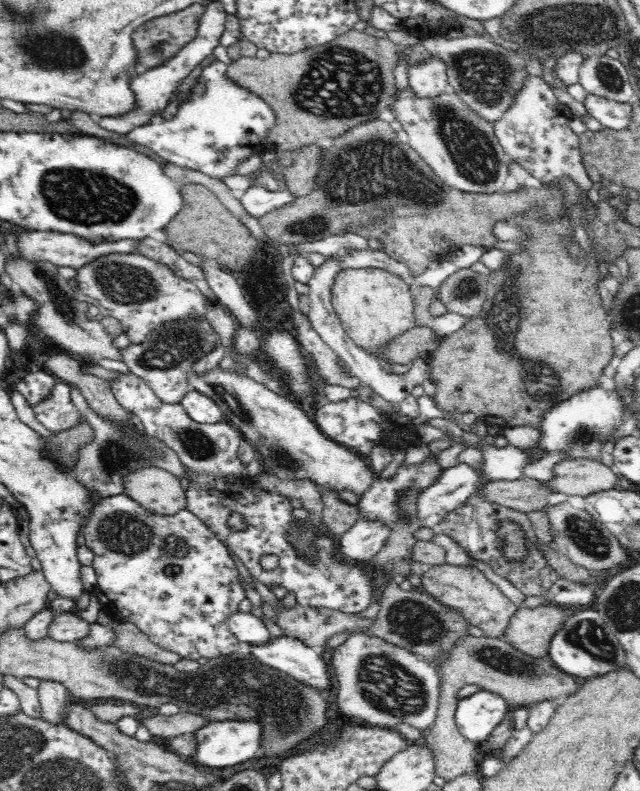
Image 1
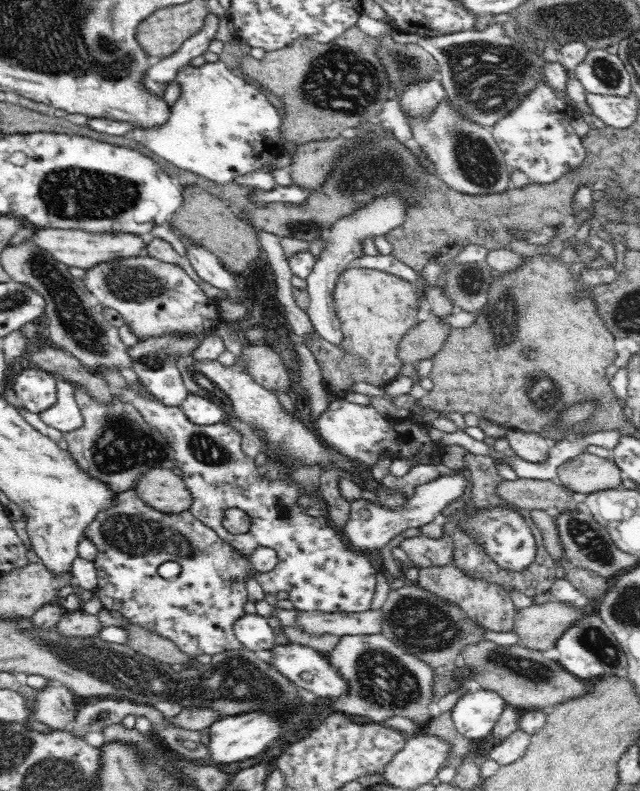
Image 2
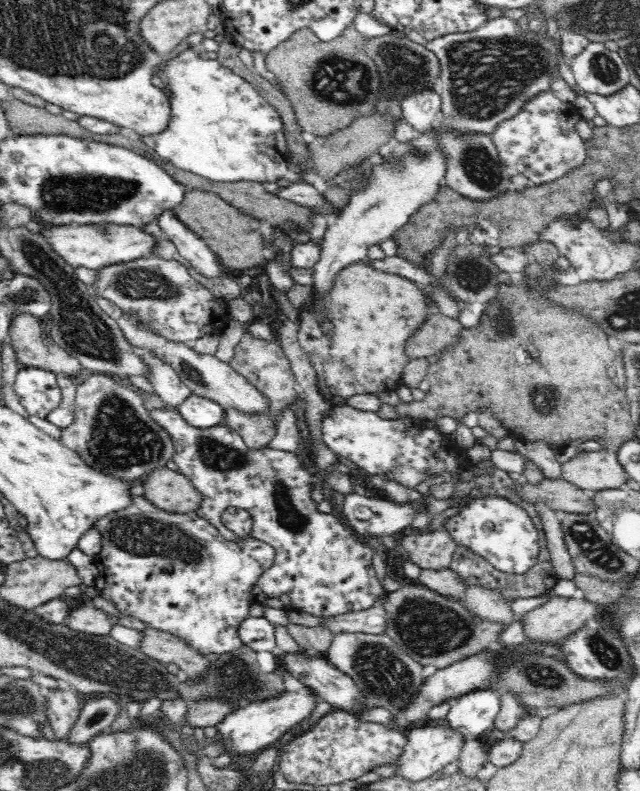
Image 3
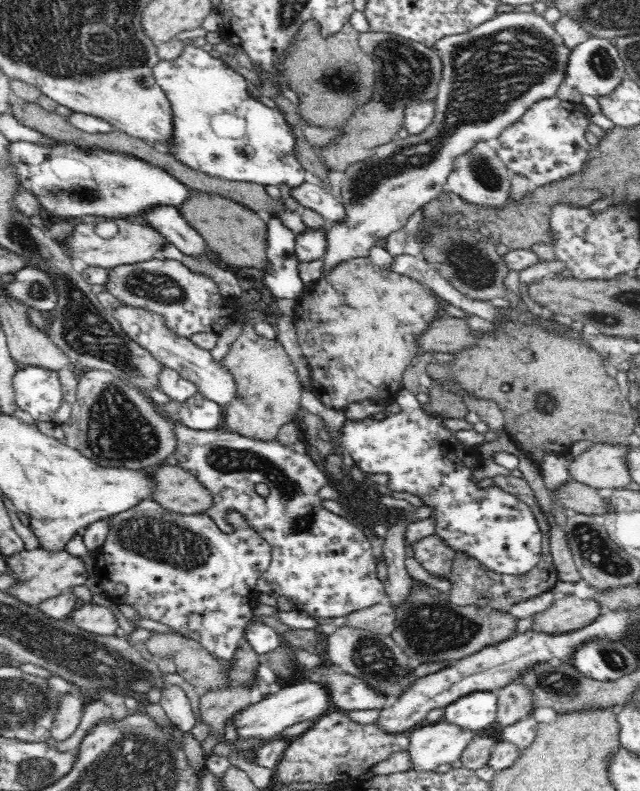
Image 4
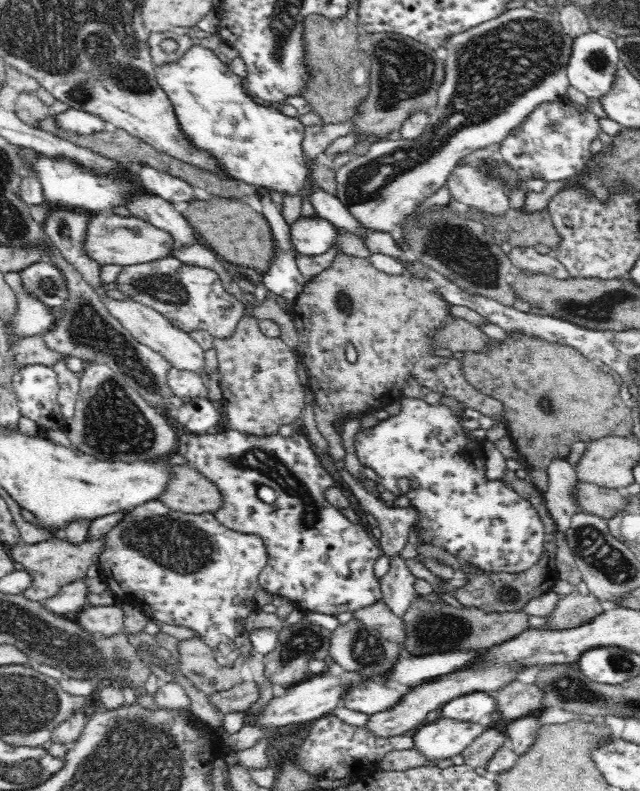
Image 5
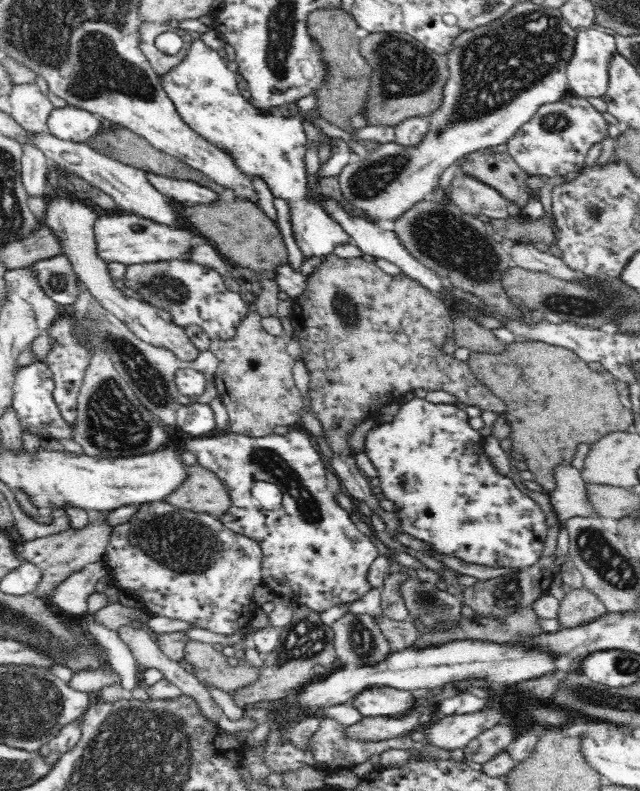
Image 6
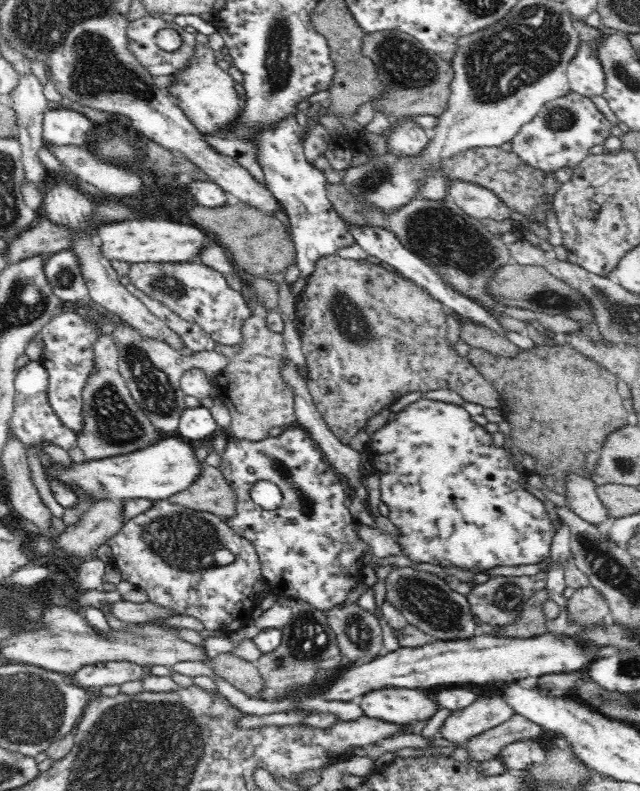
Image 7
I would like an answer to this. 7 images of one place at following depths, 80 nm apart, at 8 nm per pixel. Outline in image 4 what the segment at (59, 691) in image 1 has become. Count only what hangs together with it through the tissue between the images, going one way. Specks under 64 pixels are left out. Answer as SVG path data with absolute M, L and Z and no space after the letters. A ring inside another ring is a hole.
M62 693L62 704L58 708L57 719L54 720L51 728L51 736L54 740L62 742L76 732L82 720L84 707L78 694Z

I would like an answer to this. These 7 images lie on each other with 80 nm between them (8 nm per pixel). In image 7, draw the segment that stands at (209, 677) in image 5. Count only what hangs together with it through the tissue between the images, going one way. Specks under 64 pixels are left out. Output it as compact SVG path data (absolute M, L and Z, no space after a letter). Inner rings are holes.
M226 653L210 658L212 670L248 698L264 700L262 692L266 690L266 681L260 674L256 662L248 661L238 655Z

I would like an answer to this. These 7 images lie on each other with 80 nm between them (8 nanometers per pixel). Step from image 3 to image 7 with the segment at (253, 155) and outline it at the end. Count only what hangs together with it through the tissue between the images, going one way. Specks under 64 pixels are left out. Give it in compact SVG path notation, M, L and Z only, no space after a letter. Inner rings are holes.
M198 42L197 54L186 69L174 74L174 82L168 88L178 107L186 113L201 133L209 133L227 127L237 115L243 100L234 88L232 76L218 66L218 53ZM296 118L282 120L274 128L258 134L259 162L265 176L265 183L285 207L290 221L293 243L297 252L298 279L307 280L314 272L316 263L326 255L334 254L342 248L356 244L356 237L350 232L344 219L333 208L326 192L327 180L322 172L310 164L304 154L300 126Z

